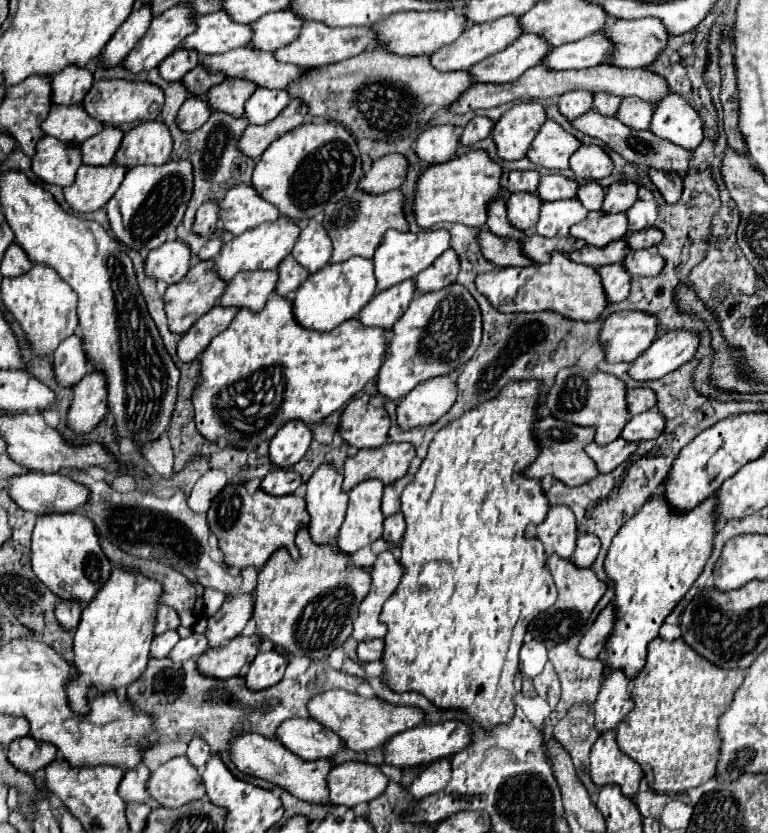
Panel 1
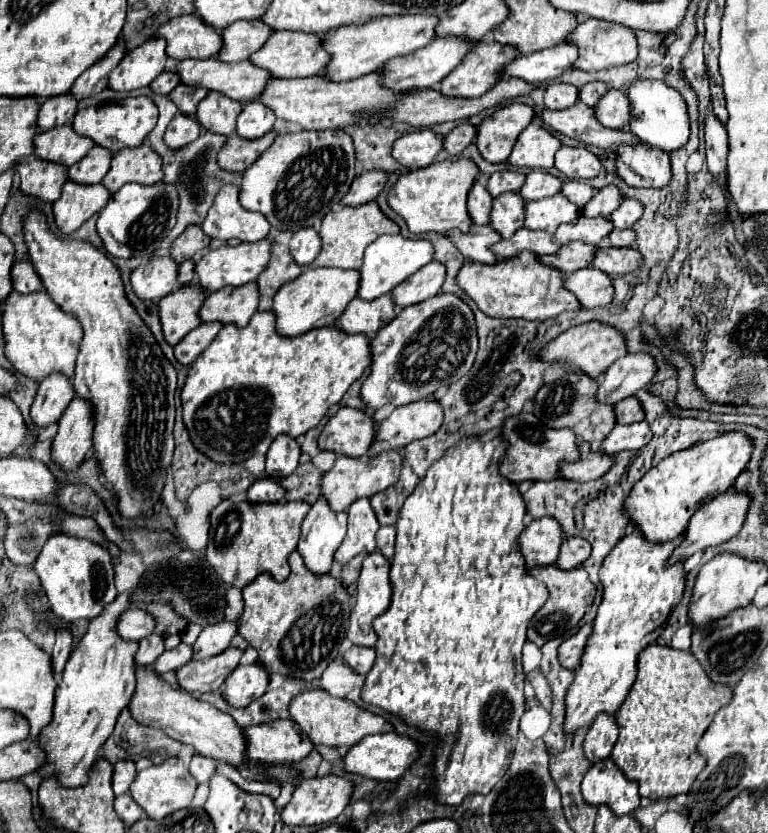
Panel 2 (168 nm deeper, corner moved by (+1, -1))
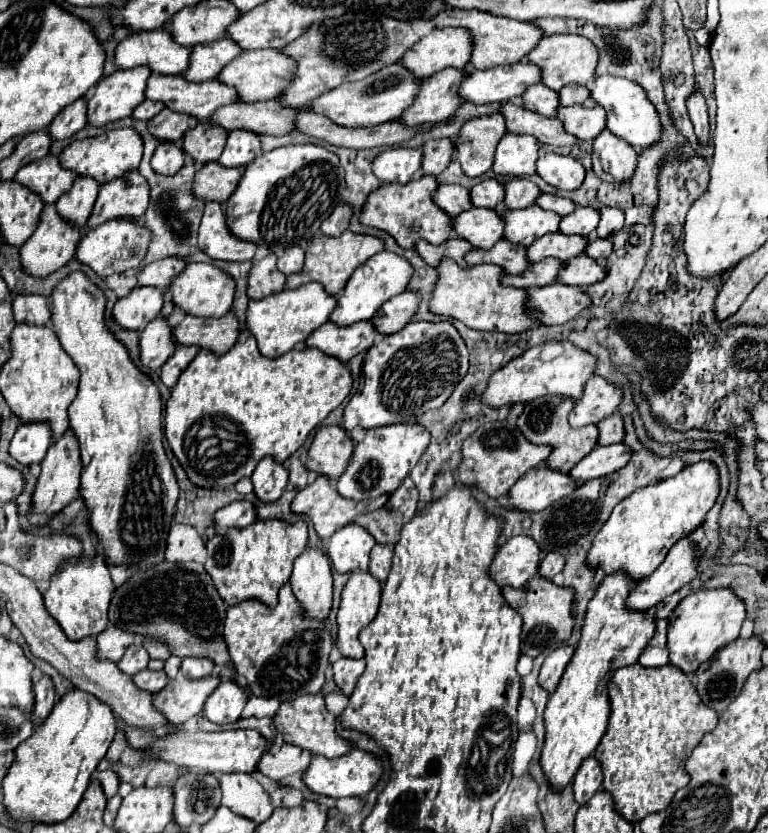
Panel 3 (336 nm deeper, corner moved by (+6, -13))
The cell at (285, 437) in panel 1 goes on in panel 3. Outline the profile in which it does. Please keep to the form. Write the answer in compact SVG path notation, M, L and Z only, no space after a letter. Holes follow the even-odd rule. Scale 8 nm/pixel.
M262 458L252 474L254 494L262 502L276 502L288 482L288 470L272 458Z

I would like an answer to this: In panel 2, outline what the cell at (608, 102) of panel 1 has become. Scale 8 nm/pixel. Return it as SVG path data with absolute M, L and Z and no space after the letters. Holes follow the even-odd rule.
M589 82L579 90L579 100L593 108L603 98L603 94L607 94L607 84L605 82Z

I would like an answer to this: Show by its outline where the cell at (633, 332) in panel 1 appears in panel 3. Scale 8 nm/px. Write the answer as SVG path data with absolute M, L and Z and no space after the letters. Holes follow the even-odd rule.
M548 342L542 346L530 348L524 354L512 358L506 366L502 366L500 370L496 370L490 376L488 388L482 394L482 404L492 410L498 410L498 408L510 406L510 404L528 404L546 394L572 398L572 400L578 398L578 394L582 394L582 386L586 384L586 380L592 376L594 368L596 368L596 358L592 354L586 354L584 350L578 350L570 342L564 342L564 352L562 350L561 342ZM538 354L540 354L539 358ZM559 354L560 356L558 356ZM549 359L554 360L542 362L542 360Z

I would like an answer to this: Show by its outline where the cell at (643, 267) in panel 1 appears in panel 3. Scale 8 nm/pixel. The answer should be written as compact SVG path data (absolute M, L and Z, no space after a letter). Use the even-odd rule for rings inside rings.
M580 254L562 264L556 280L566 286L586 288L592 286L594 282L600 282L604 276L606 276L606 268L600 262L586 258L586 254Z

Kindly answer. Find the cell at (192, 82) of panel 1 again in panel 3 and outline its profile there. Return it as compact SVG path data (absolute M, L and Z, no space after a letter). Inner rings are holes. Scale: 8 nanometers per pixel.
M162 110L158 116L154 116L148 122L148 132L158 138L160 142L178 142L182 140L184 132L194 128L198 124L198 120L190 118L190 116L182 116L182 114L174 114L172 110Z

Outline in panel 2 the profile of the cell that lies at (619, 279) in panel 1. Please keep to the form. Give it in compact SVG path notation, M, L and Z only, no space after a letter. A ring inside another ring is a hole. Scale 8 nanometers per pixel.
M583 268L565 278L567 290L575 292L583 308L607 306L613 300L615 288L611 276L597 268Z

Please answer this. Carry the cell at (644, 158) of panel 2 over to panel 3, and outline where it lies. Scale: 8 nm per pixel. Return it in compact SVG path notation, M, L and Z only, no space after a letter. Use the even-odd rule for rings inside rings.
M602 130L592 144L592 170L606 182L624 182L634 172L638 152L614 136L610 130Z

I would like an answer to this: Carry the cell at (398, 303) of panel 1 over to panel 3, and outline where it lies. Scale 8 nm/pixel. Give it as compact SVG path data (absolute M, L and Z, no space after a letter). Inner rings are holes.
M326 322L306 338L306 346L318 348L328 356L338 358L340 362L348 362L356 354L368 350L376 338L378 332L374 330L372 322L356 322L350 326L336 326Z

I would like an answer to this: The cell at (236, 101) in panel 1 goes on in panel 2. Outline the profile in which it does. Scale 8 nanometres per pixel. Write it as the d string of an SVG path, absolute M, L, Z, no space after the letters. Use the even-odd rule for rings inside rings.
M209 92L203 102L199 102L197 108L197 120L203 128L231 136L235 134L235 120L241 114L243 104L239 100L227 98L217 92Z

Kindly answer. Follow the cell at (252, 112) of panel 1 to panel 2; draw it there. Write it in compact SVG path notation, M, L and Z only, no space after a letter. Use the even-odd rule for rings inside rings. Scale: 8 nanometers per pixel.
M247 102L237 118L237 134L241 138L253 140L267 134L275 124L275 114L263 102Z

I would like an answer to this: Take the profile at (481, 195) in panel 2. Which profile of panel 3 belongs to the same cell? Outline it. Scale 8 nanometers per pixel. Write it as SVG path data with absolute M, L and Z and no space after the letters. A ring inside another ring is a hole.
M438 184L438 188L434 190L434 204L446 210L450 218L454 218L454 214L460 214L462 210L472 208L470 192L456 184Z

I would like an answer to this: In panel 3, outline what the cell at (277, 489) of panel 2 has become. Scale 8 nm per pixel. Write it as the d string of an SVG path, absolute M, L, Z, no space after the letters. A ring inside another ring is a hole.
M236 500L228 506L224 506L222 510L218 510L214 516L214 528L216 534L226 534L230 528L246 528L250 526L256 518L254 518L254 506L246 500Z

